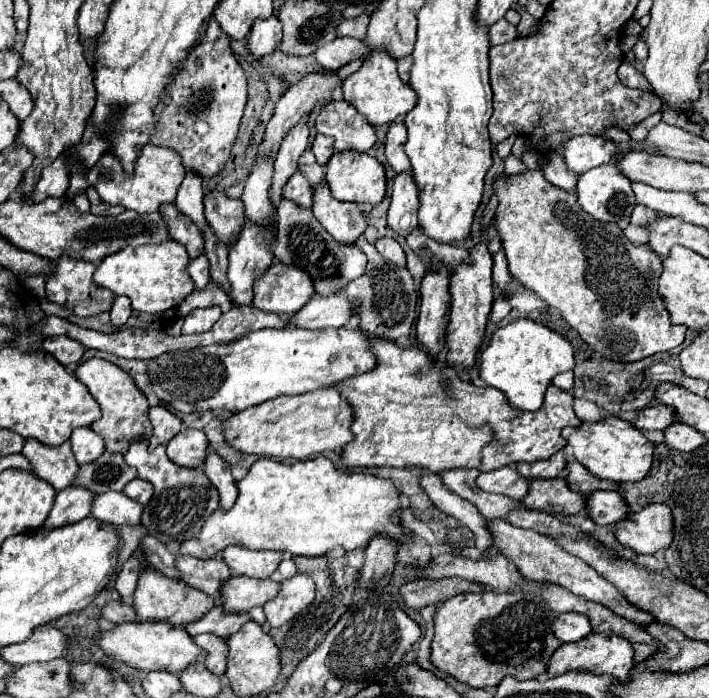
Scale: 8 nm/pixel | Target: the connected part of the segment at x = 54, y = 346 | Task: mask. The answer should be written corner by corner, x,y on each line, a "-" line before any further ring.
47,337
43,341
43,351
53,355
63,367
71,367
81,361
85,347
71,337

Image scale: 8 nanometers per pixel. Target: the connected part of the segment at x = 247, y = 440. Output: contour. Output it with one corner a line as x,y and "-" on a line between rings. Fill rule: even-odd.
321,387
295,397
283,395
235,413
223,423
223,433
227,443
243,453
261,457
305,459
329,449
341,449
345,443
349,443
353,439
353,433
349,431
351,421
351,407
339,397
339,391
333,387

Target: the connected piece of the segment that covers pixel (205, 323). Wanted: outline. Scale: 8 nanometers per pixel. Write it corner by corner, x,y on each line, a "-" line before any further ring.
217,305
205,309
193,309
183,321
183,333
205,333
215,325
219,317
221,309

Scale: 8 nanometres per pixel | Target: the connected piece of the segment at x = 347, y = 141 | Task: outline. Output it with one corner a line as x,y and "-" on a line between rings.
331,101
315,119
315,129
321,135
335,139
335,151
369,151
375,145
375,131
355,107
347,101

